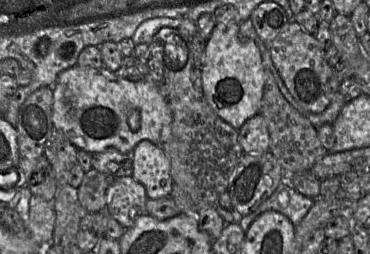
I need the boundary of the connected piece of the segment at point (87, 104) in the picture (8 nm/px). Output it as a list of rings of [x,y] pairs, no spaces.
[[[75,65],[62,71],[52,86],[52,122],[78,149],[91,154],[115,148],[130,154],[142,140],[162,146],[172,134],[172,113],[158,85],[149,79],[129,81],[105,67]]]

